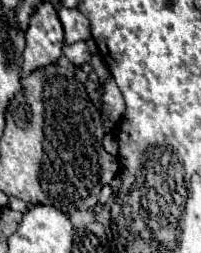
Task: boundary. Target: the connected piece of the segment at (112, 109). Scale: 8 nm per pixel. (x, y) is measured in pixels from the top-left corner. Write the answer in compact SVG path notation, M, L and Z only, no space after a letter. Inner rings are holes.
M110 78L106 84L104 84L104 96L102 96L102 110L106 112L106 116L112 120L112 122L118 122L126 110L126 104L124 104L124 98L122 98L122 92L120 88L116 86L116 82Z

